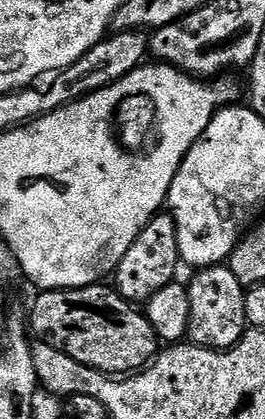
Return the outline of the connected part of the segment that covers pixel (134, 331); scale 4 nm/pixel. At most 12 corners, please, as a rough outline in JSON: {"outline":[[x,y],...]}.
{"outline":[[110,285],[44,290],[34,337],[112,376],[161,343]]}

